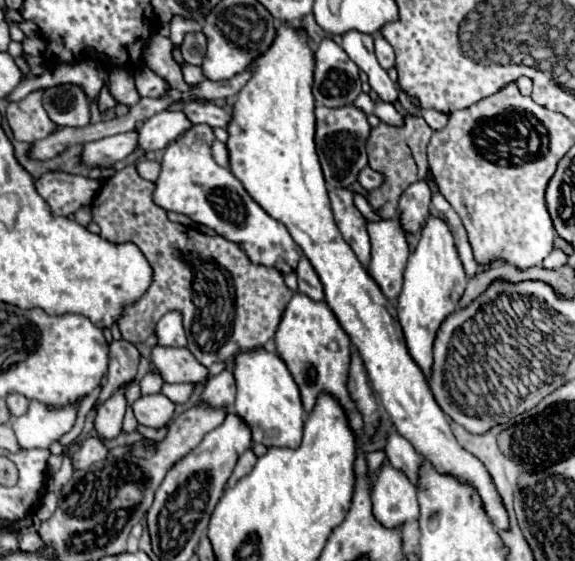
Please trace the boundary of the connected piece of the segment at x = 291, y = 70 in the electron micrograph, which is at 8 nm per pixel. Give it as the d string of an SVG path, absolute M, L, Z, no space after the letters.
M281 26L275 44L271 44L271 48L259 56L255 64L251 64L253 78L237 94L233 120L227 128L231 172L235 172L249 196L271 218L287 226L291 238L309 258L311 266L321 278L325 302L337 316L343 330L349 334L351 344L361 354L371 388L391 418L395 430L409 440L439 474L449 474L455 480L473 486L493 526L499 532L509 530L509 516L491 474L479 458L469 454L455 440L447 416L435 404L435 398L427 388L425 374L407 352L395 306L383 296L381 288L359 264L355 252L343 240L333 220L319 158L315 156L311 64L315 64L313 50L307 44L305 32Z

